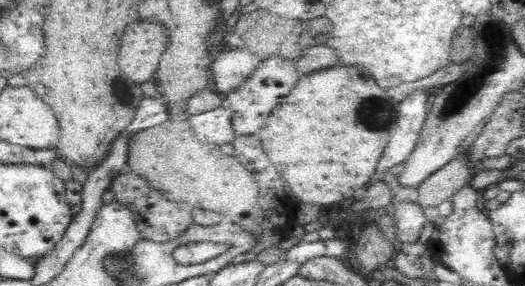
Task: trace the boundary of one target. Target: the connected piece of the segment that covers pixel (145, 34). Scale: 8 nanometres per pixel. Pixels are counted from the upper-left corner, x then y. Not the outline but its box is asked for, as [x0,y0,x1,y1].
[117,21,169,85]

